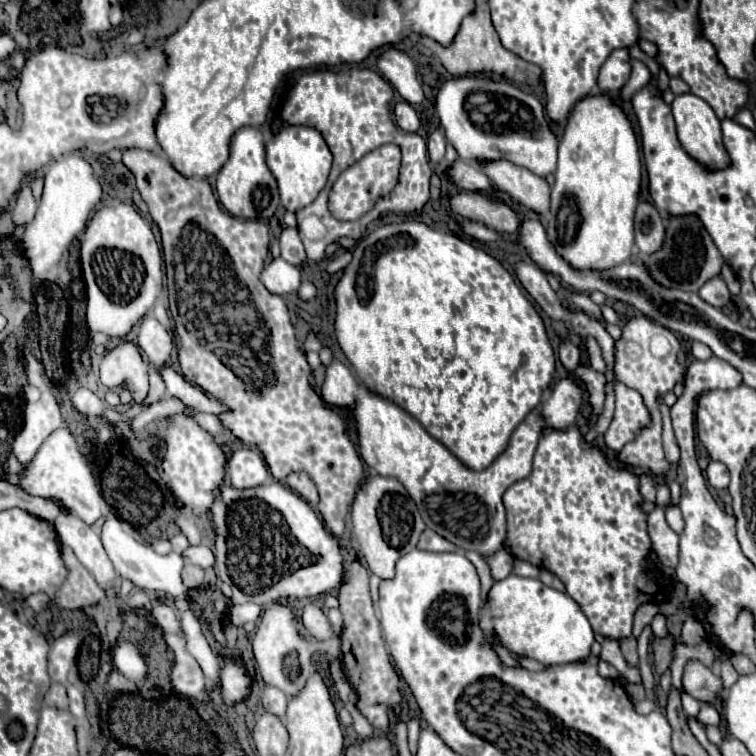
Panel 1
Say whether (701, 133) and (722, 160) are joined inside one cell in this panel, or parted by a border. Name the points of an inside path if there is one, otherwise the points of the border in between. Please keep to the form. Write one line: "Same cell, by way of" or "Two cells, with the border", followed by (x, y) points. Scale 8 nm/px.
Same cell, by way of (709, 145)

